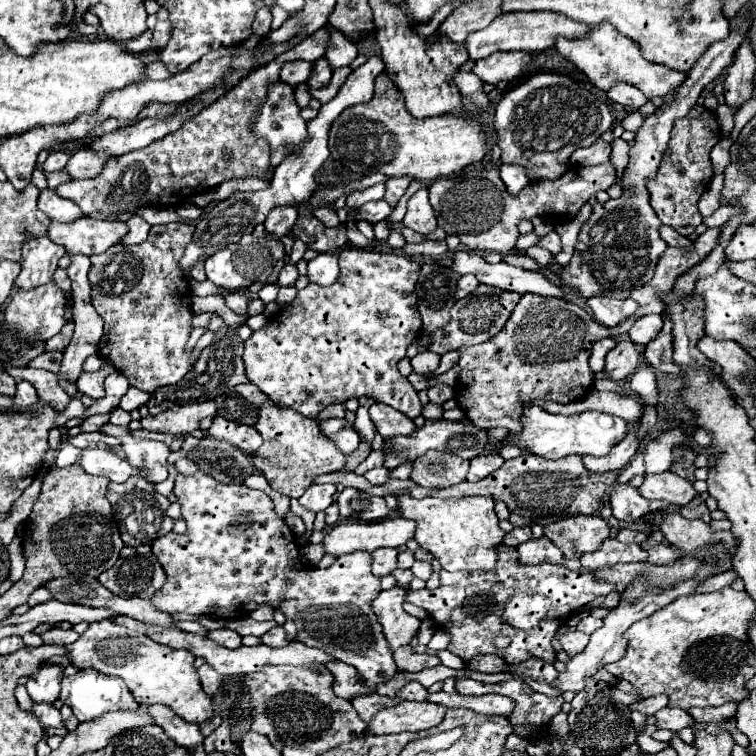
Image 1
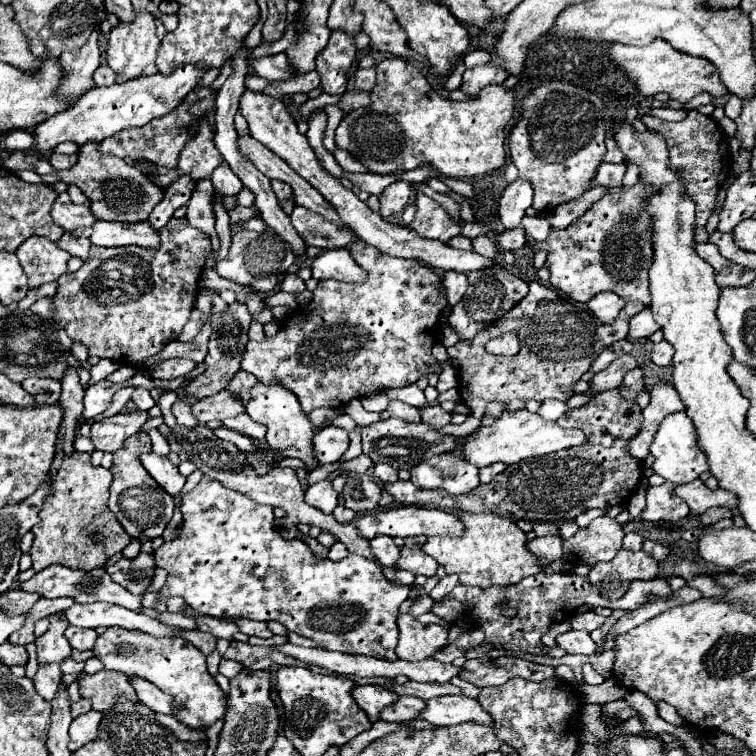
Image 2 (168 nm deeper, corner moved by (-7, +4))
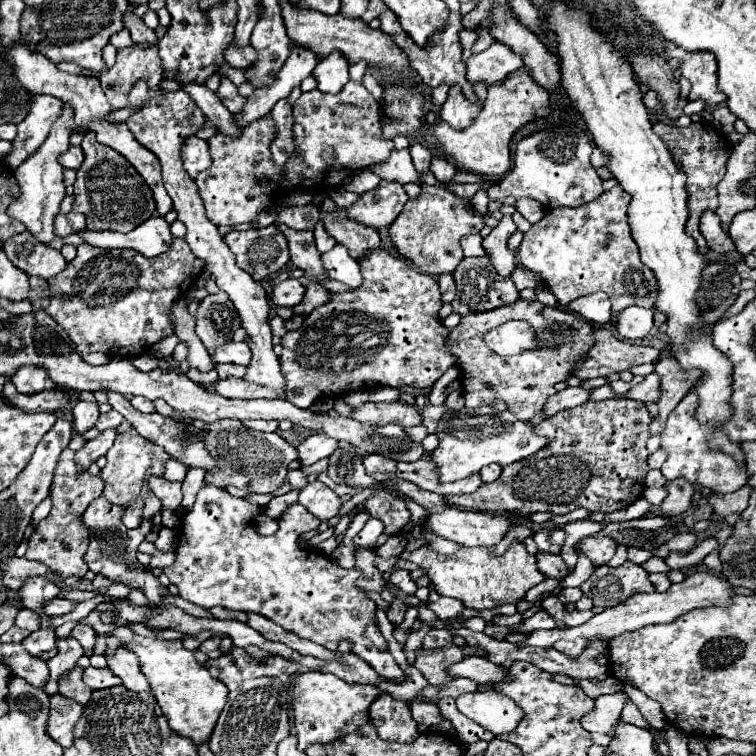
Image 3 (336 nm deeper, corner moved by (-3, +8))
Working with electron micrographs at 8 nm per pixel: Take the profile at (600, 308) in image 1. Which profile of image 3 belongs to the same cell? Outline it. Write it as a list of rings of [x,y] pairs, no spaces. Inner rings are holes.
[[[591,293],[591,295],[579,297],[571,301],[569,309],[595,325],[607,325],[611,321],[611,301],[607,293]]]

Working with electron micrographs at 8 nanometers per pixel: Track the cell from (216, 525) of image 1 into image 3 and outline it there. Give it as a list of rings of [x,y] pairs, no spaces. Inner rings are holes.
[[[203,485],[197,493],[197,499],[181,519],[181,529],[179,529],[179,545],[175,549],[175,563],[165,567],[163,573],[169,577],[173,585],[179,587],[179,595],[195,605],[201,605],[205,609],[211,607],[225,607],[233,611],[249,611],[249,613],[259,613],[283,629],[309,639],[319,645],[327,645],[329,641],[349,641],[351,643],[351,653],[367,661],[381,677],[385,679],[401,679],[405,673],[401,667],[395,663],[393,655],[389,653],[387,641],[381,635],[379,623],[377,623],[377,603],[369,597],[367,591],[357,587],[357,579],[361,577],[361,569],[351,567],[343,569],[329,557],[301,549],[297,539],[300,534],[315,530],[321,521],[311,515],[303,505],[295,503],[291,505],[281,517],[279,517],[279,531],[275,535],[259,535],[255,531],[255,513],[261,511],[257,503],[251,503],[247,499],[231,497],[225,489],[213,487],[213,485]]]

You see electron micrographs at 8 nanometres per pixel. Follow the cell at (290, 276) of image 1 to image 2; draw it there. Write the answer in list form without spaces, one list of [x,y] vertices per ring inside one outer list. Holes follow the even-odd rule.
[[[289,273],[289,275],[281,281],[279,289],[285,291],[285,293],[301,293],[301,291],[305,291],[305,283],[303,283],[303,279],[297,277],[295,273]]]

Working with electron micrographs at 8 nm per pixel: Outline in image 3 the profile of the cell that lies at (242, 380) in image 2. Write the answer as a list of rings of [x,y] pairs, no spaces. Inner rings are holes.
[[[215,365],[217,373],[219,373],[219,379],[227,379],[227,377],[243,377],[245,375],[245,367],[241,365]]]

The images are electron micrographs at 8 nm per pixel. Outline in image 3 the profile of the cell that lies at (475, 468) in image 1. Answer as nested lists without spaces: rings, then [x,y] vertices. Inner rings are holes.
[[[497,463],[487,465],[487,467],[483,467],[479,473],[481,473],[483,483],[493,483],[493,481],[495,481],[495,479],[501,475],[501,465],[497,465]]]

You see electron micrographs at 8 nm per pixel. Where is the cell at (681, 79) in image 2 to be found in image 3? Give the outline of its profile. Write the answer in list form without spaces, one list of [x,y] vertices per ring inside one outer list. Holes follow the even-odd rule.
[[[665,41],[663,45],[665,59],[677,59],[681,67],[681,75],[691,83],[689,101],[701,99],[707,105],[719,105],[727,97],[717,89],[717,61],[713,53],[707,51],[683,51],[675,43]]]

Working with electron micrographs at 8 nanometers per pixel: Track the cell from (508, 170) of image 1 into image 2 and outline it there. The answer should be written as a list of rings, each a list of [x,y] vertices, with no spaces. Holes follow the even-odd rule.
[[[517,179],[515,183],[507,185],[501,201],[499,201],[499,219],[505,229],[515,229],[521,225],[525,209],[531,207],[533,189],[529,181]]]

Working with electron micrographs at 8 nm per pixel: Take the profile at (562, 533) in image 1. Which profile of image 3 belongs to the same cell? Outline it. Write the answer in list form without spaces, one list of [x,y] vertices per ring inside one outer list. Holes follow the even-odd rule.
[[[591,535],[577,541],[579,553],[583,553],[593,565],[605,565],[615,555],[617,543],[607,535]]]

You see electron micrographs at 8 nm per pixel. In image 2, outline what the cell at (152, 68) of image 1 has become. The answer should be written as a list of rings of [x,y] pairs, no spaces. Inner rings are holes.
[[[101,64],[93,75],[93,80],[96,85],[109,86],[114,84],[117,74],[106,64]]]

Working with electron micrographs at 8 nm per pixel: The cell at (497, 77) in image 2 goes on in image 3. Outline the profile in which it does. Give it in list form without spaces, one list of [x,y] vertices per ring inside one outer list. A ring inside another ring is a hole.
[[[479,81],[473,85],[477,101],[469,101],[461,89],[449,89],[449,99],[443,103],[439,117],[447,121],[455,129],[465,129],[473,123],[477,113],[483,109],[483,101],[487,99],[487,87]]]

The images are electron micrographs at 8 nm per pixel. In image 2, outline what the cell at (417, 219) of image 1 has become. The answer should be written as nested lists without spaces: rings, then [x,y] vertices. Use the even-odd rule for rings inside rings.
[[[417,193],[415,205],[417,213],[409,227],[417,235],[425,239],[439,239],[441,243],[447,243],[451,237],[461,235],[461,225],[435,199]]]

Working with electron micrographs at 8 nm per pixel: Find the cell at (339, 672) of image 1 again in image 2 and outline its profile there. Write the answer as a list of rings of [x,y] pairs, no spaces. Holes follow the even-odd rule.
[[[359,685],[353,691],[353,697],[359,703],[359,707],[363,707],[363,711],[369,715],[371,723],[377,723],[381,719],[381,711],[385,707],[399,701],[399,695],[387,691],[379,685]]]

